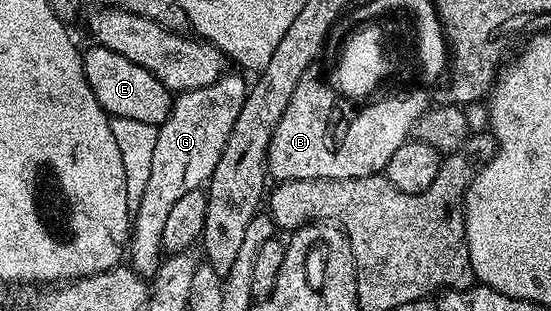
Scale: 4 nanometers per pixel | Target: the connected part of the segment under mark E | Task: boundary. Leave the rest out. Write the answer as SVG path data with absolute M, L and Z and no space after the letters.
M94 43L92 47L84 49L81 61L101 109L110 117L136 118L139 122L160 126L173 108L174 93L165 88L159 78L143 70L143 66L135 66L131 58L123 58L123 54L115 54L115 50L107 50L102 44Z

